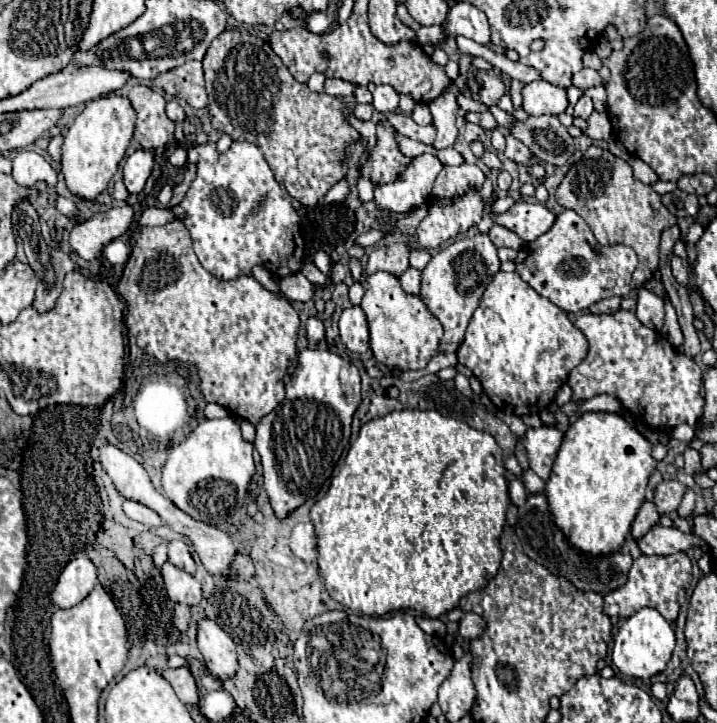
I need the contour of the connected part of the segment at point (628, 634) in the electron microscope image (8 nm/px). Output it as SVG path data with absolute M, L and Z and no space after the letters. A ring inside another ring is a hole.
M642 608L620 626L614 638L612 662L622 674L628 674L634 678L652 678L654 674L666 668L674 652L674 646L676 646L676 636L670 622L658 610Z

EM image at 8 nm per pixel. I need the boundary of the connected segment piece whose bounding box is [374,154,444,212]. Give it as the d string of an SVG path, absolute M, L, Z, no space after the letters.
M420 154L412 158L408 168L396 180L380 184L374 190L374 202L384 212L408 212L424 204L430 196L432 184L444 166L434 154Z

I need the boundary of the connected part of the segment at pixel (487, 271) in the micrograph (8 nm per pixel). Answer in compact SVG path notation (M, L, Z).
M476 232L472 238L460 238L448 248L440 250L432 256L428 266L422 270L422 300L428 310L442 322L444 336L440 340L442 352L456 352L462 344L466 326L478 308L482 290L490 284L492 276L500 270L500 260L496 254L496 246L490 242L488 234Z

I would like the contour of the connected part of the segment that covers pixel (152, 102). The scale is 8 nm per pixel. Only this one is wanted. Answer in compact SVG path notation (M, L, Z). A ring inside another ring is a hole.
M136 84L128 100L132 102L138 120L134 138L142 144L142 148L160 148L174 140L174 122L166 116L166 98L156 90Z

